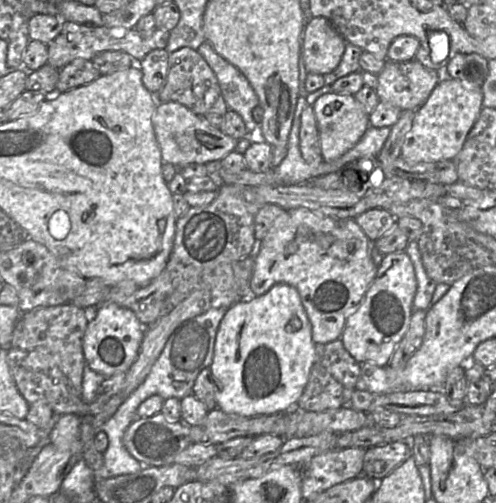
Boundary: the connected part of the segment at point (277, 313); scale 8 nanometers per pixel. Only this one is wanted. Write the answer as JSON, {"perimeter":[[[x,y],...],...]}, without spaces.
{"perimeter":[[[285,283],[226,309],[210,365],[217,408],[245,417],[284,413],[296,406],[316,363],[312,325],[297,289]]]}

